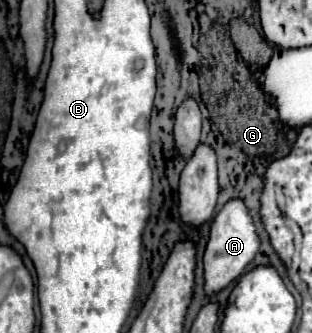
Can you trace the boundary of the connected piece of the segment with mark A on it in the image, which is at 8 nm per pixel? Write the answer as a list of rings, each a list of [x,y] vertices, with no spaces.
[[[231,199],[225,203],[225,207],[217,213],[211,233],[209,233],[209,243],[205,249],[205,293],[213,295],[227,287],[231,281],[239,279],[245,267],[255,259],[257,251],[261,247],[261,239],[257,233],[257,227],[253,223],[253,217],[243,203],[243,199]]]

